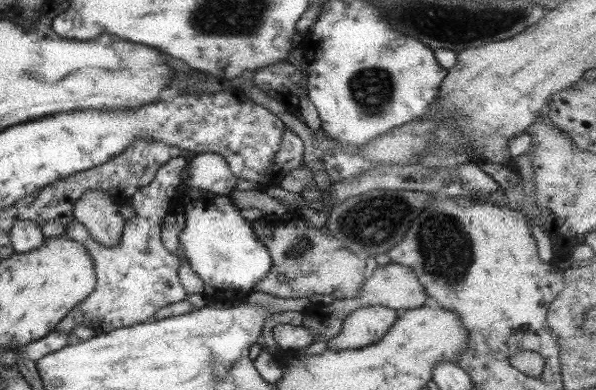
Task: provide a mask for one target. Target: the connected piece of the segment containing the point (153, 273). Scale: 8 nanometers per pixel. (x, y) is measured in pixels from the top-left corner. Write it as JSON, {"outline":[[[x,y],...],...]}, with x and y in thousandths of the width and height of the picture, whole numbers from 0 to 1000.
{"outline":[[[305,403],[282,410],[262,436],[258,456],[245,477],[233,479],[216,508],[227,554],[208,567],[201,618],[195,633],[176,636],[158,623],[138,574],[119,569],[107,582],[111,610],[136,628],[154,672],[159,728],[154,749],[128,779],[91,846],[117,856],[124,836],[144,836],[161,859],[185,851],[252,826],[258,800],[312,764],[315,754],[305,741],[297,703],[302,667],[279,644],[268,610],[272,564],[279,559],[279,549],[297,538],[302,500],[297,482],[309,426],[312,410]]]}

